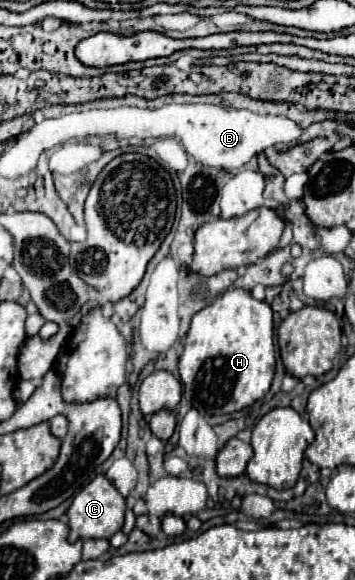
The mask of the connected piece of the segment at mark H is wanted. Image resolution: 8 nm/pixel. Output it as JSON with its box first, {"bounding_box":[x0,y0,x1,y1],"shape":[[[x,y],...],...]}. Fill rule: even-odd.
{"bounding_box":[180,288,276,416],"shape":[[[228,288],[194,314],[180,356],[180,380],[184,398],[208,416],[232,414],[260,400],[272,384],[276,356],[272,308],[256,300],[248,290]]]}

